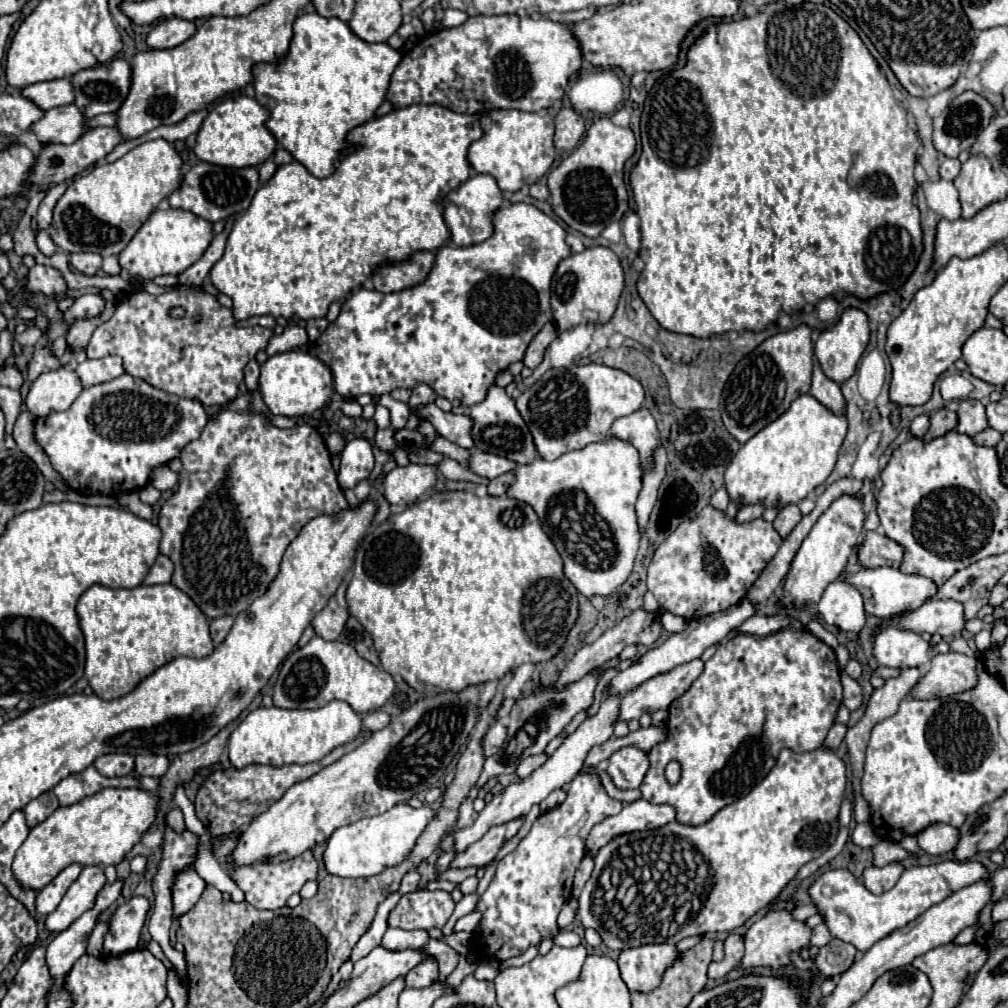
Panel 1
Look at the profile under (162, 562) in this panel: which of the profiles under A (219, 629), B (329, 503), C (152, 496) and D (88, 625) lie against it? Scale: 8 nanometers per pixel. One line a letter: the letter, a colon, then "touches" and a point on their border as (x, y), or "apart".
A: apart
B: touches (172, 562)
C: apart
D: touches (157, 584)

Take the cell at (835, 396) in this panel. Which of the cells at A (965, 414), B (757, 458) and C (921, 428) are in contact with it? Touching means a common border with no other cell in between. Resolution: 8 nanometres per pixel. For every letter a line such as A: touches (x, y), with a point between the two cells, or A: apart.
A: apart
B: touches (825, 406)
C: apart

